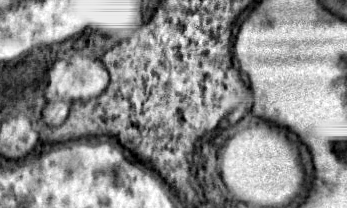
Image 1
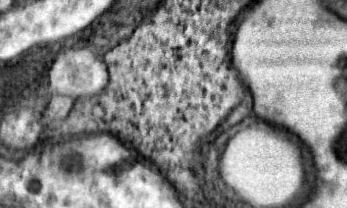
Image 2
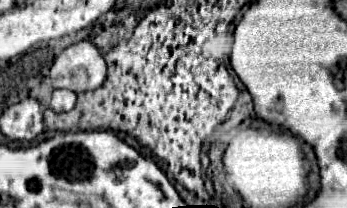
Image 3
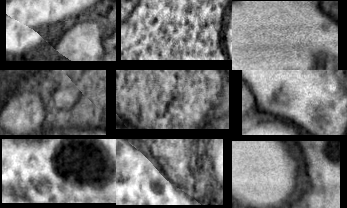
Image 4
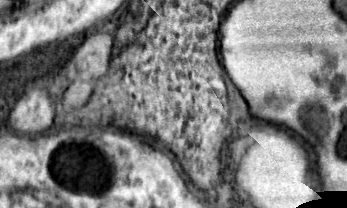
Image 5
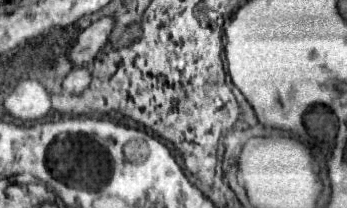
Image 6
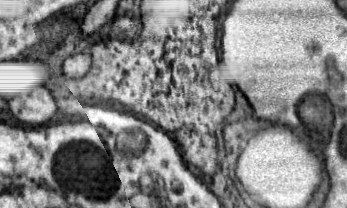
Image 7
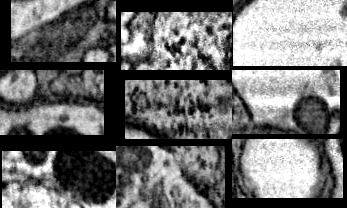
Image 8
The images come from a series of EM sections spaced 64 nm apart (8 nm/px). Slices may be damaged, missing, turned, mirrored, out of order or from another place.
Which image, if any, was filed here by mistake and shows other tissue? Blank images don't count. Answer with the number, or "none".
none

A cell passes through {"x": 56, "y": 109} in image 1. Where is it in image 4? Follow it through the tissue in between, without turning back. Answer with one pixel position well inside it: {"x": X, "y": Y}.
{"x": 66, "y": 96}

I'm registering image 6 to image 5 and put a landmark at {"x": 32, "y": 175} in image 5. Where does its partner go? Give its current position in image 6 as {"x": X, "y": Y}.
{"x": 26, "y": 170}

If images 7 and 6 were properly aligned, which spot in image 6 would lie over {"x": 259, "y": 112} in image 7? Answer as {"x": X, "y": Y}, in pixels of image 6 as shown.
{"x": 264, "y": 121}

